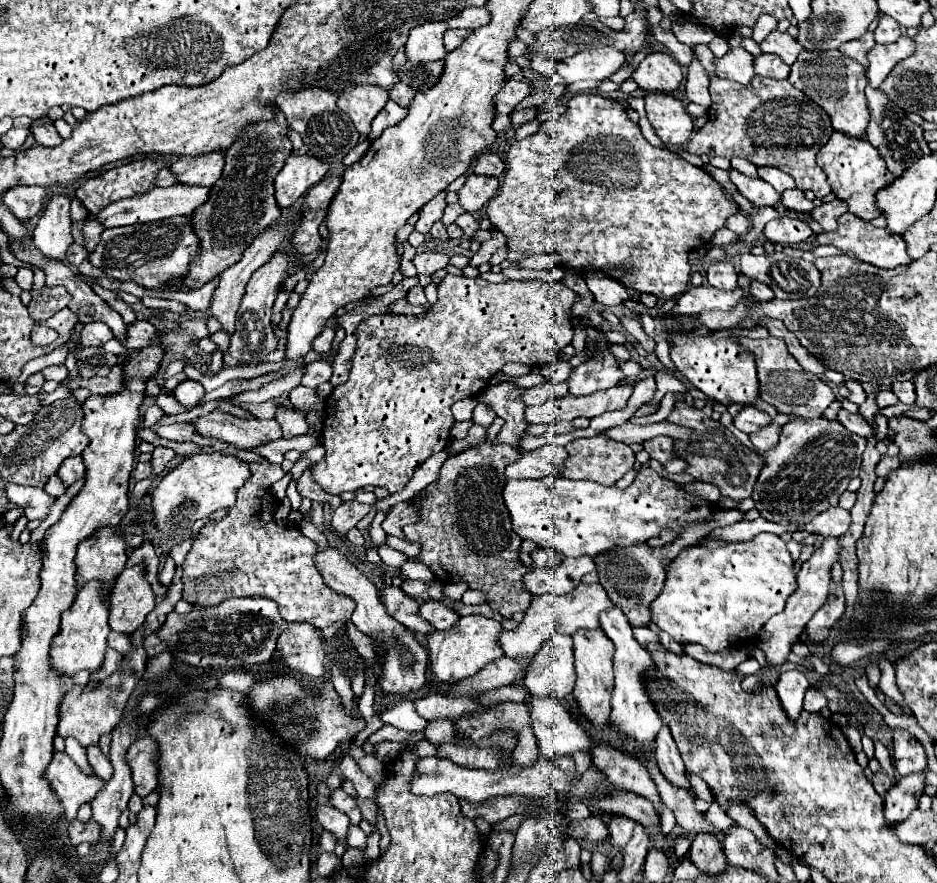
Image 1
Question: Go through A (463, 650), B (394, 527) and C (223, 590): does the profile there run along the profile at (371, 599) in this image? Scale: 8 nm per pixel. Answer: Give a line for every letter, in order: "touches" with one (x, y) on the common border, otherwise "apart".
A: touches (428, 659)
B: apart
C: touches (332, 588)

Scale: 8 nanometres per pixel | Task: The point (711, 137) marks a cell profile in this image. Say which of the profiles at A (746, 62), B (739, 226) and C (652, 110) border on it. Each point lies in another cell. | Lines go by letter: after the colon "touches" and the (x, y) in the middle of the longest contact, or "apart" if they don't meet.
A: touches (735, 80)
B: apart
C: touches (691, 137)

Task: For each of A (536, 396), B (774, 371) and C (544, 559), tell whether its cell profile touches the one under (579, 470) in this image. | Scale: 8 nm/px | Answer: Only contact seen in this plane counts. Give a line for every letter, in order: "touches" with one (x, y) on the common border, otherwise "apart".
A: apart
B: apart
C: apart

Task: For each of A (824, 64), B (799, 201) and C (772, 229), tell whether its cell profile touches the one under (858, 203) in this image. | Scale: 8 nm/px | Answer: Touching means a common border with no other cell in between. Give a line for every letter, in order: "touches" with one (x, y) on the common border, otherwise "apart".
A: touches (848, 136)
B: apart
C: apart

